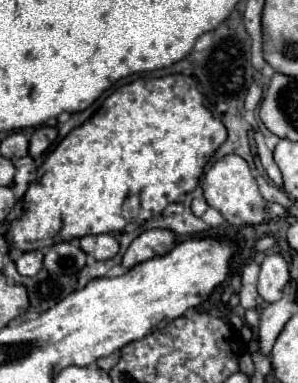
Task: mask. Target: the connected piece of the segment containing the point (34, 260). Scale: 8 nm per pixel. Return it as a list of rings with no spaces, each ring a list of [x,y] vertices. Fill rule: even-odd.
[[[40,250],[26,252],[26,254],[22,254],[22,256],[16,260],[16,270],[18,270],[22,276],[36,276],[38,270],[42,268],[42,258],[44,258],[44,254],[42,254]]]

